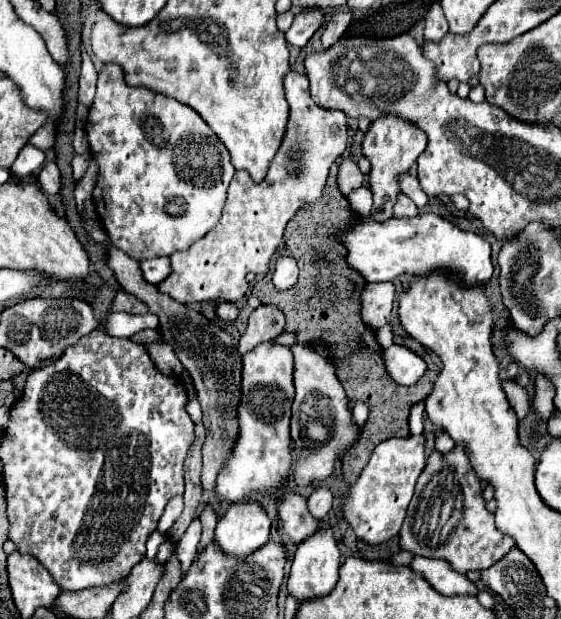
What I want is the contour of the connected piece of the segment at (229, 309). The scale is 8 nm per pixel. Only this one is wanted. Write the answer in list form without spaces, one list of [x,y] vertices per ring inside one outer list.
[[[218,303],[216,315],[222,321],[234,321],[238,317],[238,307],[234,303]]]

